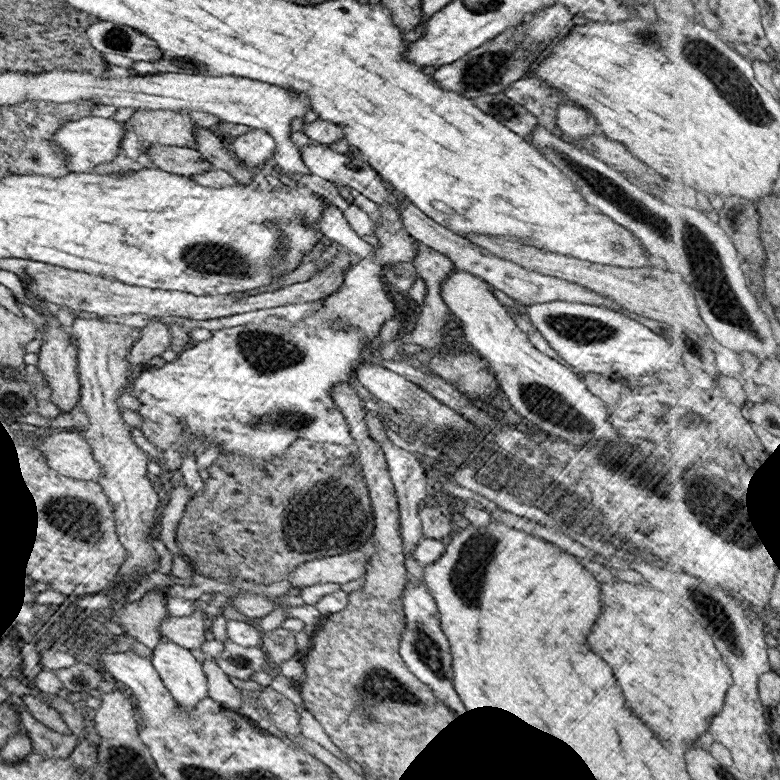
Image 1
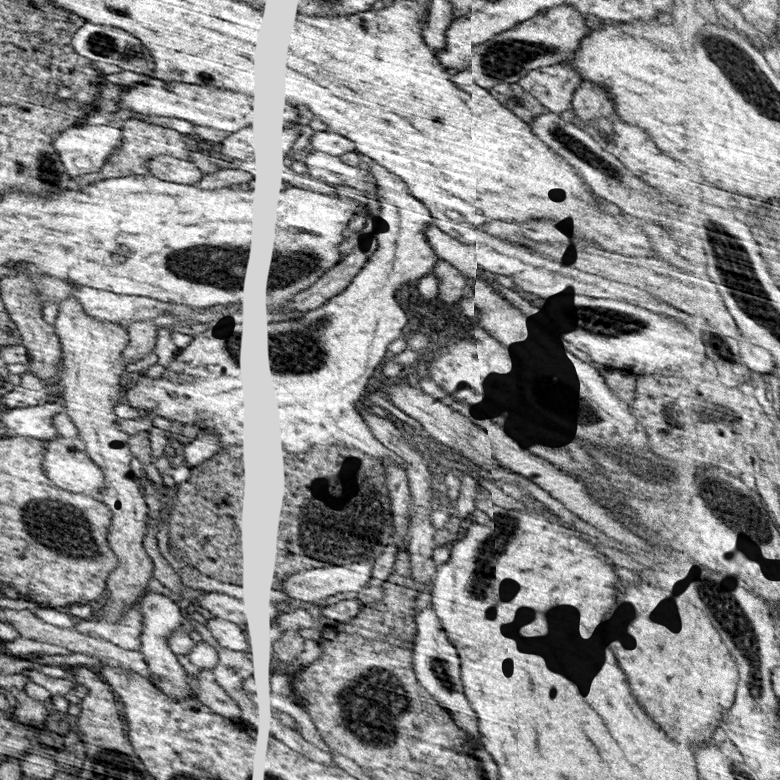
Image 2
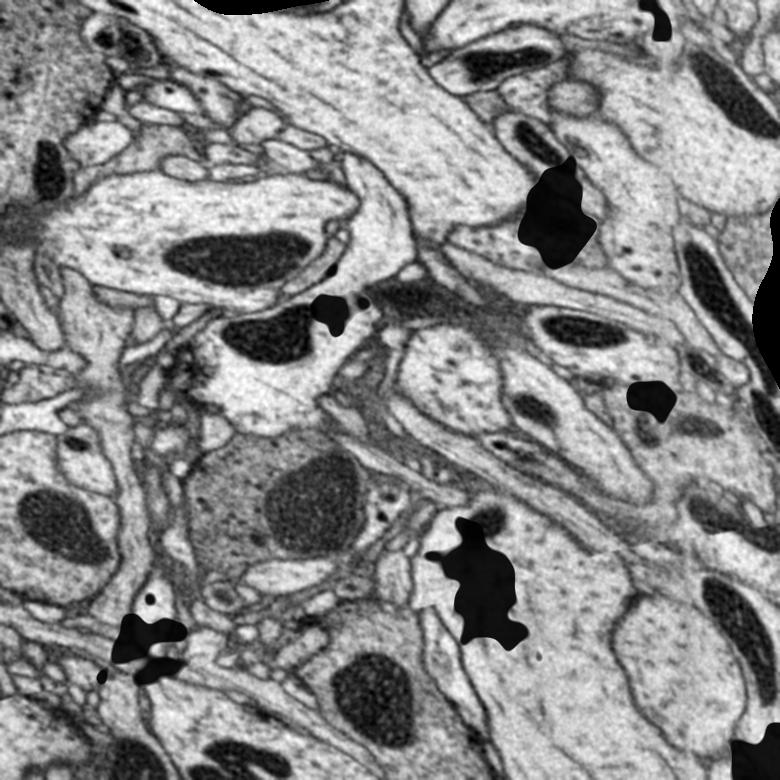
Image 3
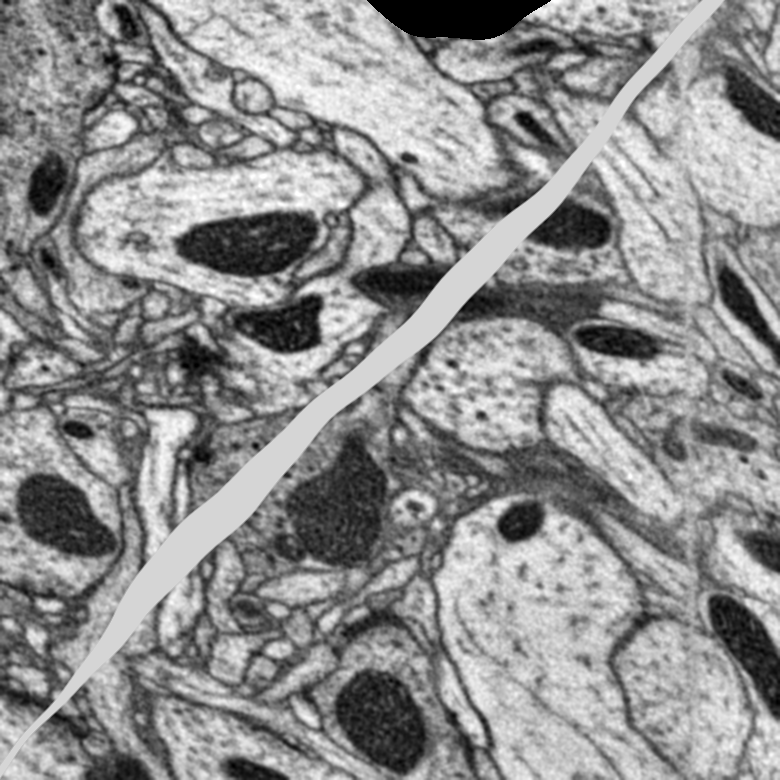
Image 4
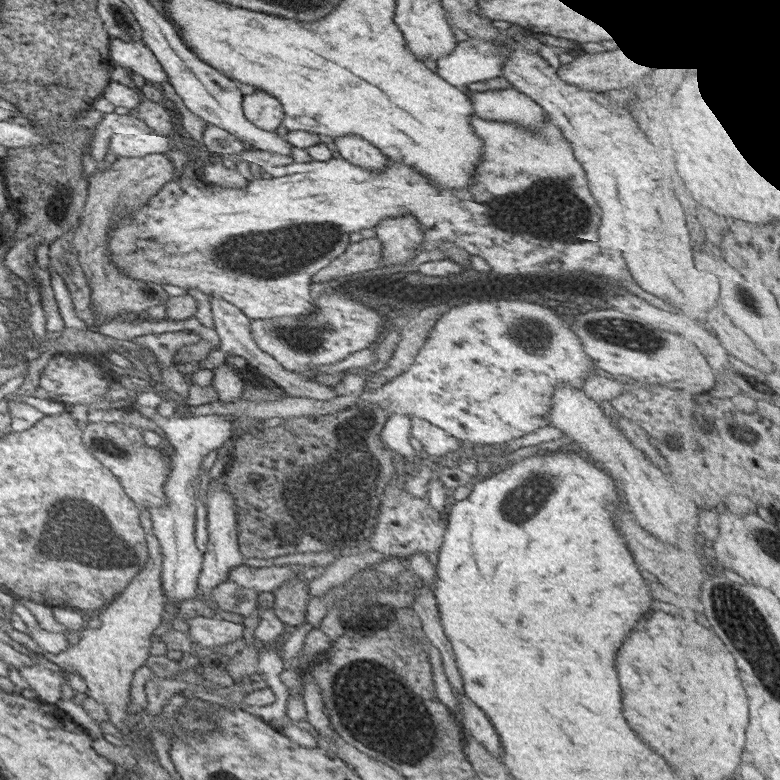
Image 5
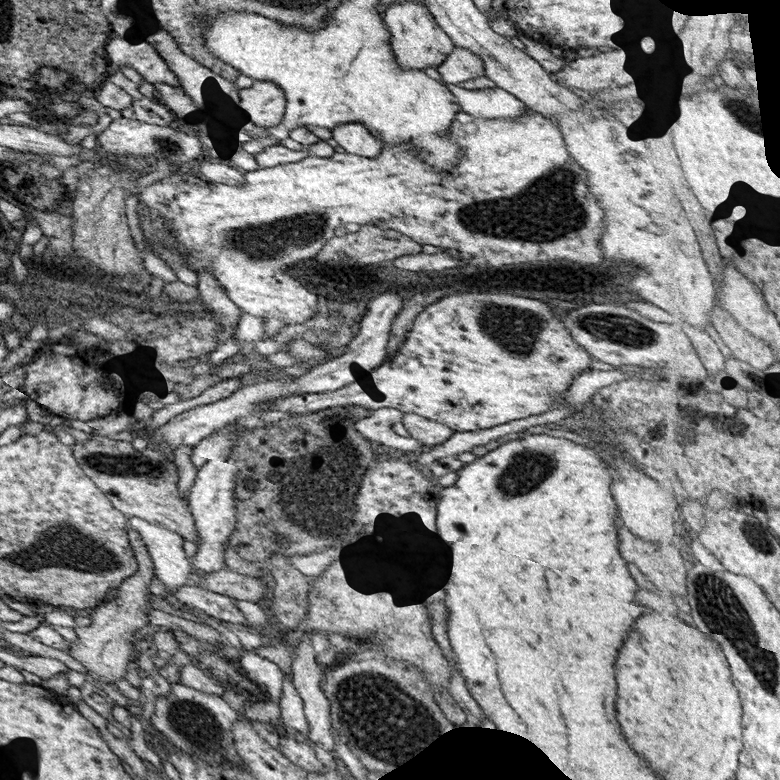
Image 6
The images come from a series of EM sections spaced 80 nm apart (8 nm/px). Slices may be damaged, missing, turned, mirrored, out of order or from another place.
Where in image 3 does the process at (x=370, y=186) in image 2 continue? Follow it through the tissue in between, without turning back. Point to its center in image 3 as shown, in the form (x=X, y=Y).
(x=297, y=163)

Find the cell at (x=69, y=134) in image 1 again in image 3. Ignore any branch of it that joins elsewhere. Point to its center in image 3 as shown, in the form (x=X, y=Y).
(x=95, y=145)

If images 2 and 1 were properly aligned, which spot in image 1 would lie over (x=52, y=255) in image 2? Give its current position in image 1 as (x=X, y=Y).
(x=67, y=248)

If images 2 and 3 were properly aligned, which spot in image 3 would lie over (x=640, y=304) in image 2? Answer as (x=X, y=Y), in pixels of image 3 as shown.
(x=609, y=314)

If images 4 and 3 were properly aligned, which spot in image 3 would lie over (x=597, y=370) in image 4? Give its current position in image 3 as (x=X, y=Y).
(x=571, y=360)

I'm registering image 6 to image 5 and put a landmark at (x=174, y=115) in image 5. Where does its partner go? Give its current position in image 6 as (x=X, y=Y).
(x=177, y=117)

